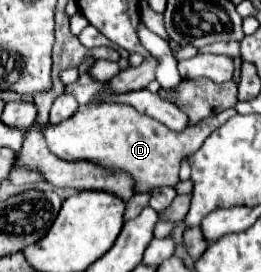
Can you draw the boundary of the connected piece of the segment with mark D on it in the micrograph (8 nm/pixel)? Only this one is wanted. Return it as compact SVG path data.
M88 104L80 106L76 114L58 124L40 126L46 138L48 150L60 160L90 160L106 168L126 170L136 180L136 192L150 192L158 186L174 186L178 182L180 162L196 152L202 142L225 124L237 112L229 108L206 118L198 126L190 126L182 132L168 130L164 124L156 122L124 104Z

